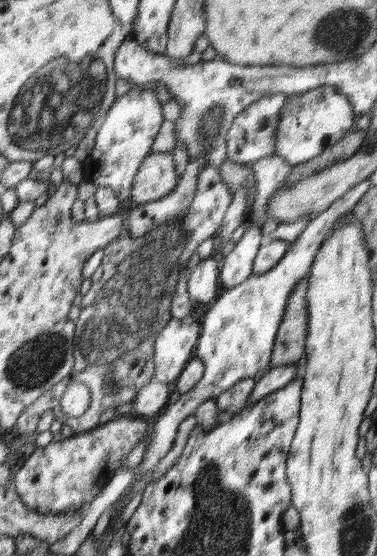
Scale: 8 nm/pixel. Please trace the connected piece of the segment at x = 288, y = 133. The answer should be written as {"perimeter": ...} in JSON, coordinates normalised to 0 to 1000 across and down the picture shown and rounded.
{"perimeter":[[[851,155],[812,164],[809,169],[769,169],[751,192],[740,232],[732,234],[727,279],[751,282],[775,299],[820,291],[899,255],[899,250],[920,246],[931,225],[936,225],[936,192],[926,189],[915,169],[899,167],[889,156]]]}

